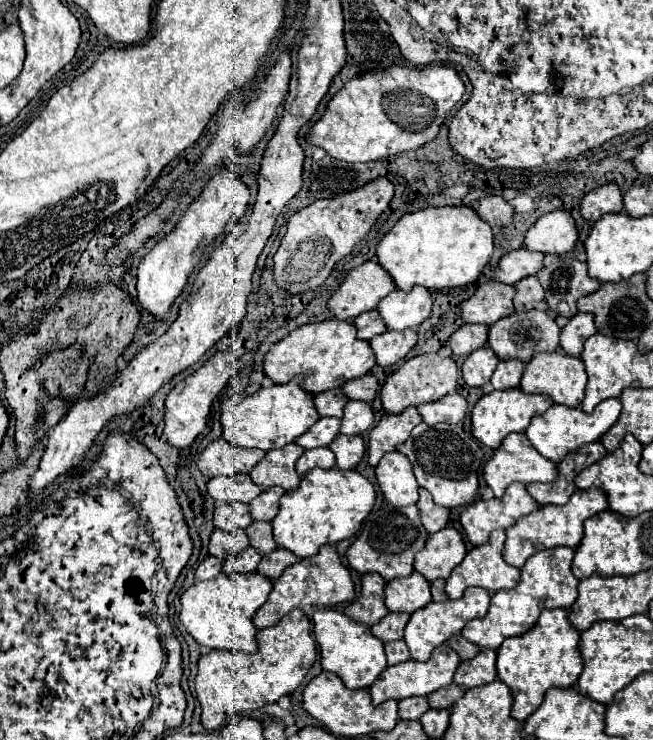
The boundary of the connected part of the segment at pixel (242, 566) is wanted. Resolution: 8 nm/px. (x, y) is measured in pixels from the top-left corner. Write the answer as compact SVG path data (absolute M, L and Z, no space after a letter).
M247 547L241 553L225 559L225 573L251 573L257 569L261 561L261 551L257 551L255 547Z

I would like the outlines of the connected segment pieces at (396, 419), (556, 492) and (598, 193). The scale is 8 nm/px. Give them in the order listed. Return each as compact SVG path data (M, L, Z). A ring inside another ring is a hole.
M407 407L399 415L385 415L379 421L379 425L369 433L369 447L367 447L369 465L375 467L385 453L405 443L411 437L413 427L419 423L421 423L421 415L417 413L415 407Z
M569 453L559 465L559 475L553 483L531 483L527 485L529 495L539 505L565 505L575 493L575 453Z
M615 181L605 183L603 187L587 193L581 199L581 215L587 221L597 221L605 213L621 213L623 211L623 191Z

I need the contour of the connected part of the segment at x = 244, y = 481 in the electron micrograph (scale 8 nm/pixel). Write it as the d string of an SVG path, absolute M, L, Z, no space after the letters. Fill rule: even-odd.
M247 473L231 475L231 477L213 477L207 483L209 495L217 501L217 505L223 503L249 503L255 499L263 489L255 485Z

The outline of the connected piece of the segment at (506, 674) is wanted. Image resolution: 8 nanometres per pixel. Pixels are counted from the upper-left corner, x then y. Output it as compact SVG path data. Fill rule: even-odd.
M569 609L541 611L533 629L517 637L507 637L497 649L497 673L513 693L515 703L511 717L517 721L525 721L543 703L547 689L573 687L581 671L583 659L579 655L579 631L569 623Z

